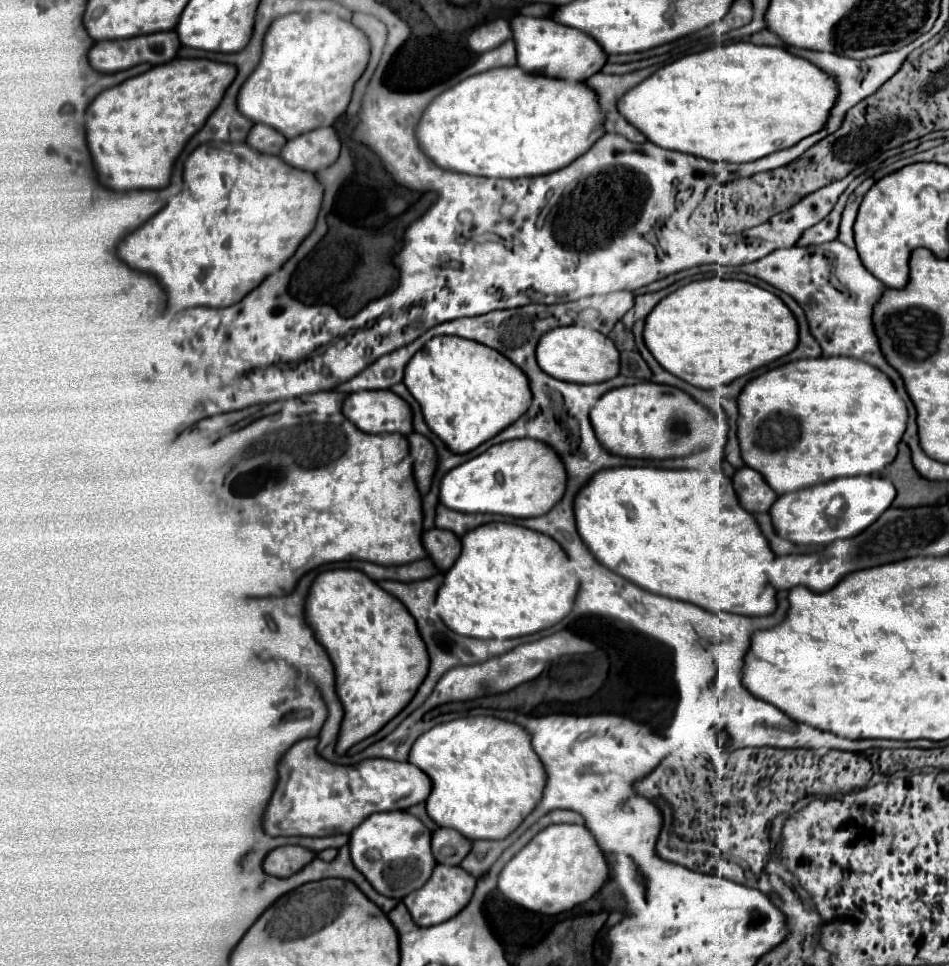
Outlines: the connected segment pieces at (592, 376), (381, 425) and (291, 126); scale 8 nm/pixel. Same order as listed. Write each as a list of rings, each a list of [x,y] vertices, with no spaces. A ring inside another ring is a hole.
[[[587,325],[551,329],[539,339],[535,355],[539,367],[547,375],[569,383],[601,383],[619,373],[619,351],[615,349],[613,341]]]
[[[359,391],[343,401],[343,415],[367,433],[409,435],[411,409],[393,391]]]
[[[289,13],[277,17],[263,37],[259,65],[239,89],[237,109],[249,121],[269,125],[275,131],[279,131],[285,139],[307,133],[317,127],[329,127],[339,115],[345,113],[353,85],[365,71],[367,61],[369,61],[367,37],[363,35],[363,31],[353,27],[349,21],[339,19],[335,13],[307,13],[307,15]]]

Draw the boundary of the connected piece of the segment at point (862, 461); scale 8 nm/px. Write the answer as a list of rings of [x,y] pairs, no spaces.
[[[817,357],[817,359],[799,359],[799,361],[791,361],[785,363],[781,367],[775,367],[755,379],[751,379],[743,391],[737,397],[737,407],[739,407],[739,419],[737,419],[737,439],[739,439],[739,447],[741,447],[741,457],[743,461],[751,461],[751,469],[759,471],[767,485],[771,485],[771,489],[775,489],[777,495],[783,493],[791,493],[791,491],[799,491],[803,487],[809,485],[819,485],[837,477],[851,477],[851,475],[869,475],[869,473],[879,473],[883,471],[897,455],[897,443],[901,441],[905,427],[907,427],[907,409],[903,405],[903,401],[899,399],[895,387],[891,381],[887,381],[887,375],[881,373],[879,369],[865,365],[863,361],[855,361],[855,359],[847,359],[847,357]]]

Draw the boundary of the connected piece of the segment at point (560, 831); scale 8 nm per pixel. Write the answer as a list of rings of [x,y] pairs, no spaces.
[[[549,825],[539,831],[499,873],[497,889],[511,903],[545,915],[557,915],[591,899],[607,879],[607,863],[583,825]]]

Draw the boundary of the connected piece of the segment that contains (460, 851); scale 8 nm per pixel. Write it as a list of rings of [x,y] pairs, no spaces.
[[[437,829],[431,835],[431,851],[437,863],[459,865],[469,849],[471,841],[461,833],[455,833],[455,829]]]

